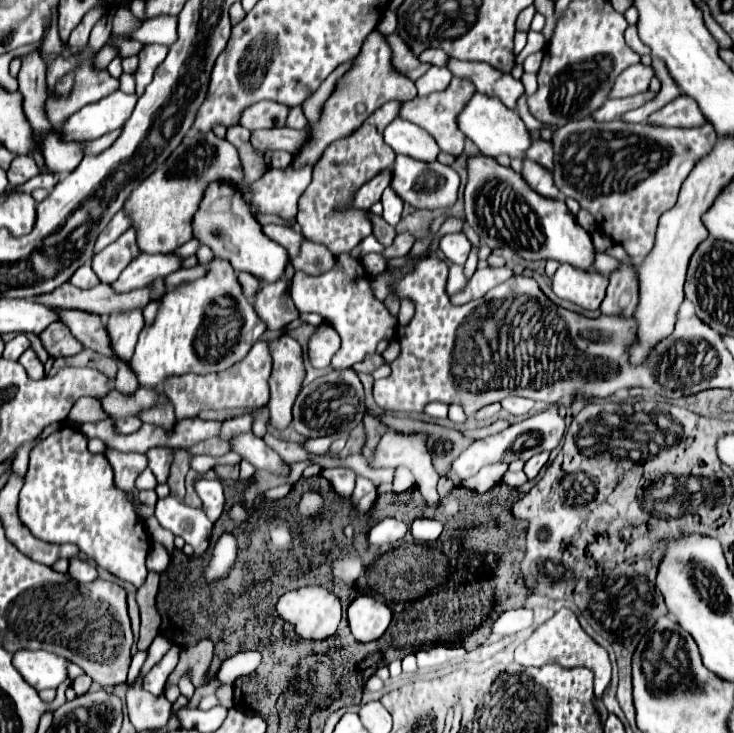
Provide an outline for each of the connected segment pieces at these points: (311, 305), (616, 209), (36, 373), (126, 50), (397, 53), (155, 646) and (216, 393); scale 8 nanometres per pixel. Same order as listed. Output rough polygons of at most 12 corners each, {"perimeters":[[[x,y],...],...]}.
{"perimeters":[[[350,254],[322,276],[294,274],[292,300],[342,338],[332,368],[392,340],[396,318]],[[570,122],[554,184],[630,258],[716,144],[710,122]],[[34,350],[18,358],[30,378],[44,378],[44,364]],[[112,40],[122,58],[138,54],[144,48],[134,40]],[[398,34],[386,36],[394,66],[418,80],[432,66],[422,62]],[[158,636],[148,648],[148,660],[142,666],[142,676],[162,660],[170,648],[170,640]],[[266,342],[226,372],[170,376],[178,418],[268,404]]]}

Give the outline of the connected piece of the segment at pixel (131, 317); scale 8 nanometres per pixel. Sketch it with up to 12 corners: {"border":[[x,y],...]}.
{"border":[[142,310],[112,314],[108,334],[118,358],[130,360],[144,328]]}

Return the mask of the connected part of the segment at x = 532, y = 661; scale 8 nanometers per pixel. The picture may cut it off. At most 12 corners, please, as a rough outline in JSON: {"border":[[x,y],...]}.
{"border":[[562,608],[516,648],[522,666],[586,666],[602,698],[608,654]]}

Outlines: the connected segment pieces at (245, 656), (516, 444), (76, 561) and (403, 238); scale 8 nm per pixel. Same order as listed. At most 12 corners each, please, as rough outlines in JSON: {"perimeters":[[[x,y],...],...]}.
{"perimeters":[[[244,650],[220,664],[218,680],[232,684],[252,674],[262,662],[254,650]],[[558,408],[472,444],[454,460],[462,480],[486,464],[528,460],[560,444]],[[78,556],[70,558],[68,574],[78,582],[98,578],[96,568]],[[410,232],[398,234],[392,246],[382,254],[400,258],[410,252],[414,244]]]}

